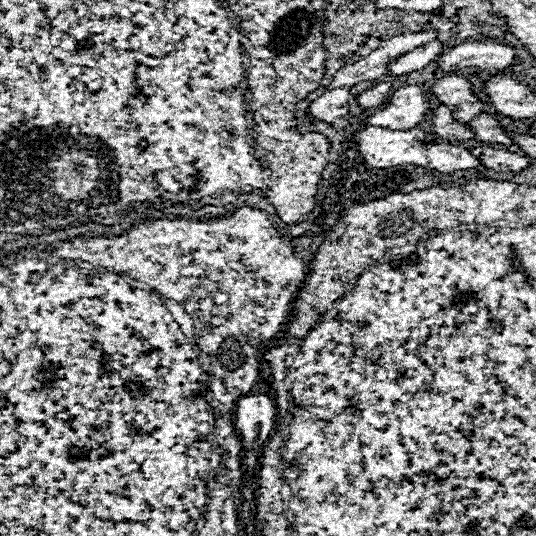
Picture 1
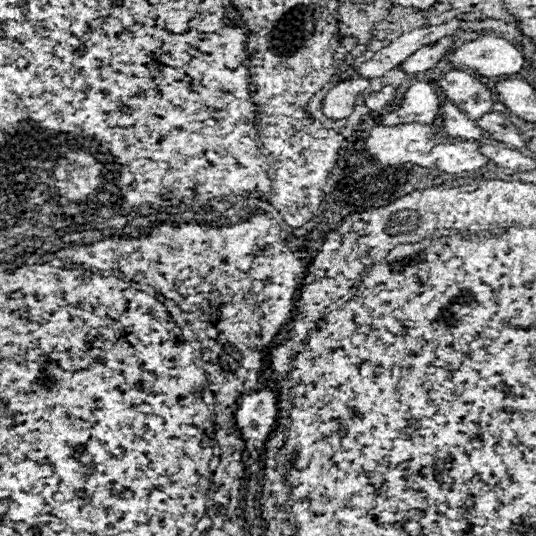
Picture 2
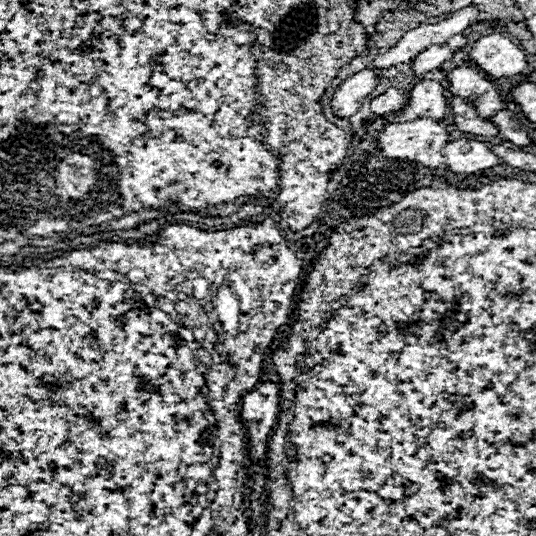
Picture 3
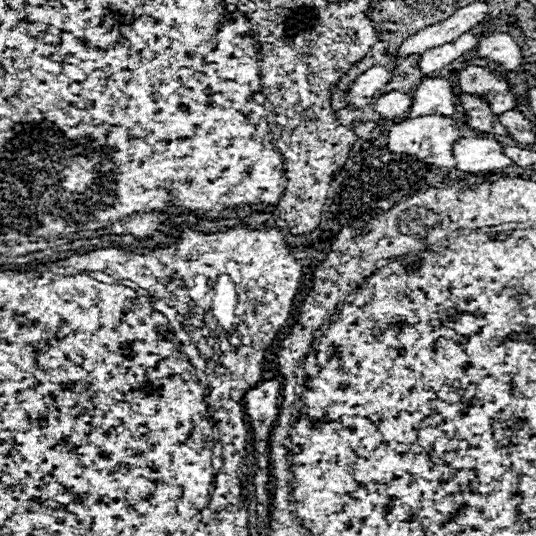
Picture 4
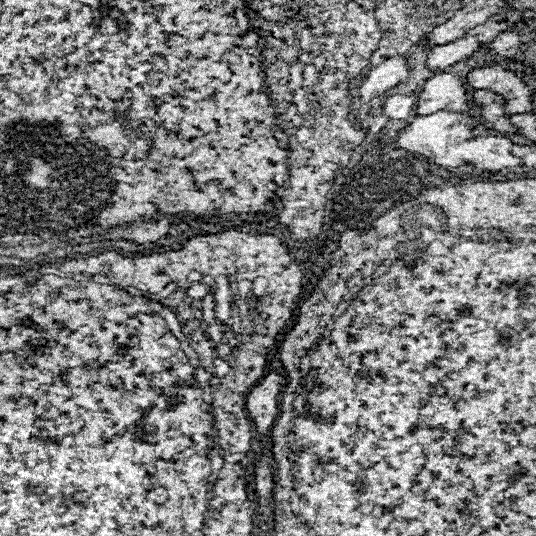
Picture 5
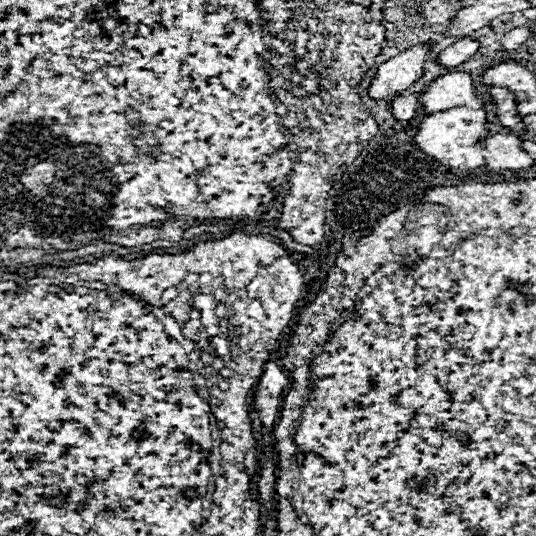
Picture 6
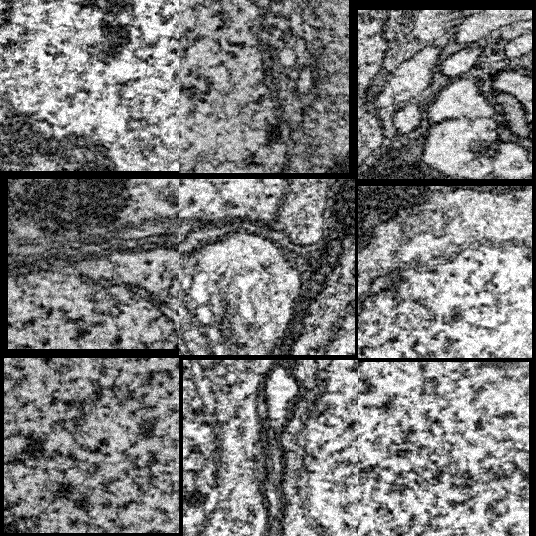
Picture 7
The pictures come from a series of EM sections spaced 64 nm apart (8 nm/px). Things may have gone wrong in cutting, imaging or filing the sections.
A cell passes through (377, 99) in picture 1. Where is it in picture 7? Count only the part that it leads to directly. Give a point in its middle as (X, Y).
(411, 118)

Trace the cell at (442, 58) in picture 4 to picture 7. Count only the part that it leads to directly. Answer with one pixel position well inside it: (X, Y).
(467, 60)

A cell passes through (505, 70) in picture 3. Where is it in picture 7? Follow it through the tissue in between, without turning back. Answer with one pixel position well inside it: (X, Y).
(520, 47)

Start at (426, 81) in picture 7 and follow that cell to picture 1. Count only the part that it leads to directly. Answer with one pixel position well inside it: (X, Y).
(335, 104)

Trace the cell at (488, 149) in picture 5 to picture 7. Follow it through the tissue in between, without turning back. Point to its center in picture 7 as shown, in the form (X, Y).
(512, 163)

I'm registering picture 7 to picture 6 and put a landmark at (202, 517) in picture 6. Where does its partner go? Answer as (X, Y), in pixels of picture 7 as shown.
(206, 519)

